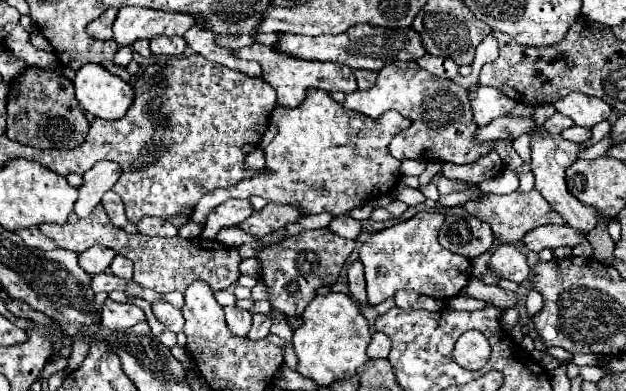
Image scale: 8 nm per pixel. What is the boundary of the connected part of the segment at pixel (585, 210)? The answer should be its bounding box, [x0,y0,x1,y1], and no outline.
[531,136,597,232]

